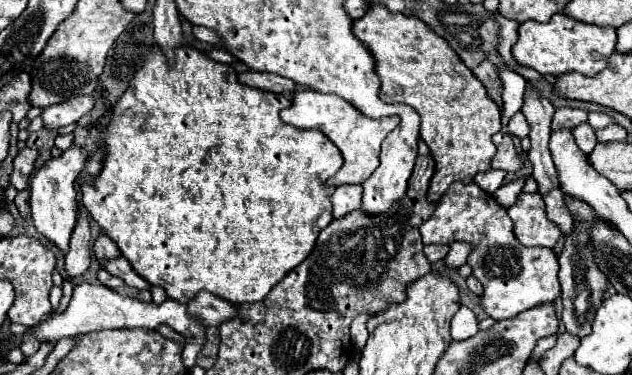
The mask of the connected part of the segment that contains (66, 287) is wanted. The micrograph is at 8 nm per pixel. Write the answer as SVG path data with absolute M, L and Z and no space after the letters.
M64 280L64 284L62 284L62 298L60 298L60 306L58 306L56 314L62 314L68 308L68 302L70 302L70 296L72 296L72 288L74 288L74 284L70 280Z

